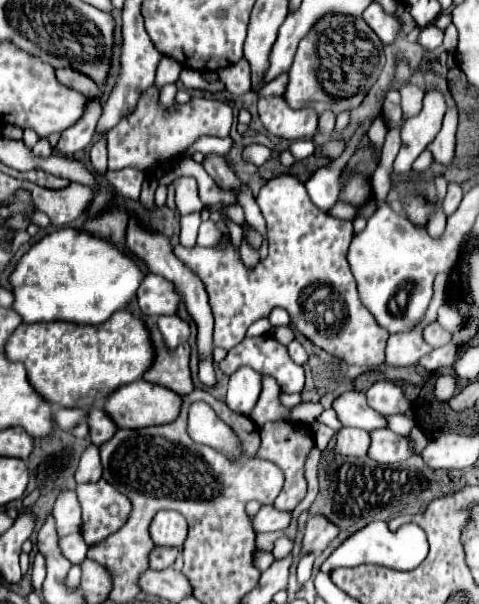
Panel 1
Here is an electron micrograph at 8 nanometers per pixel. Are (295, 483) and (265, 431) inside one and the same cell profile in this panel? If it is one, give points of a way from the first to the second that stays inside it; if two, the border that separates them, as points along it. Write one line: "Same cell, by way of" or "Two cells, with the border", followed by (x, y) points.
Same cell, by way of (293, 470), (276, 448)

